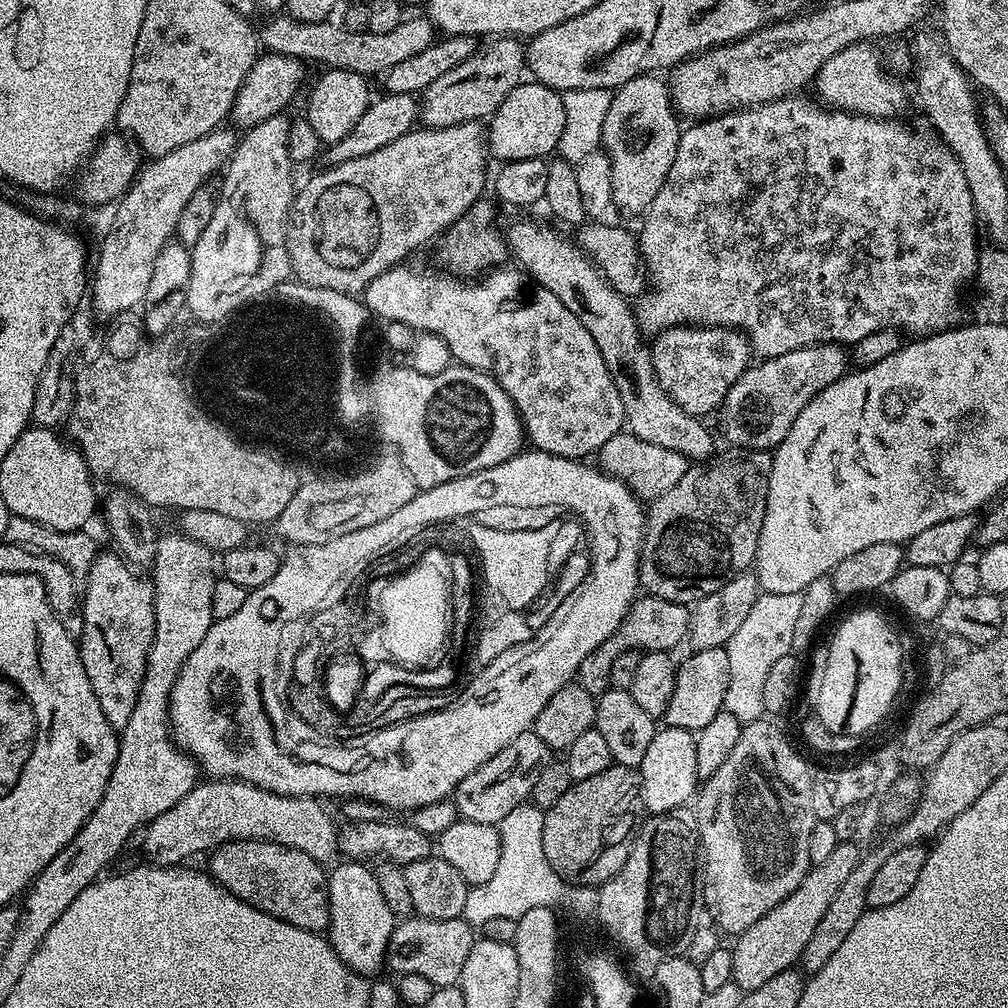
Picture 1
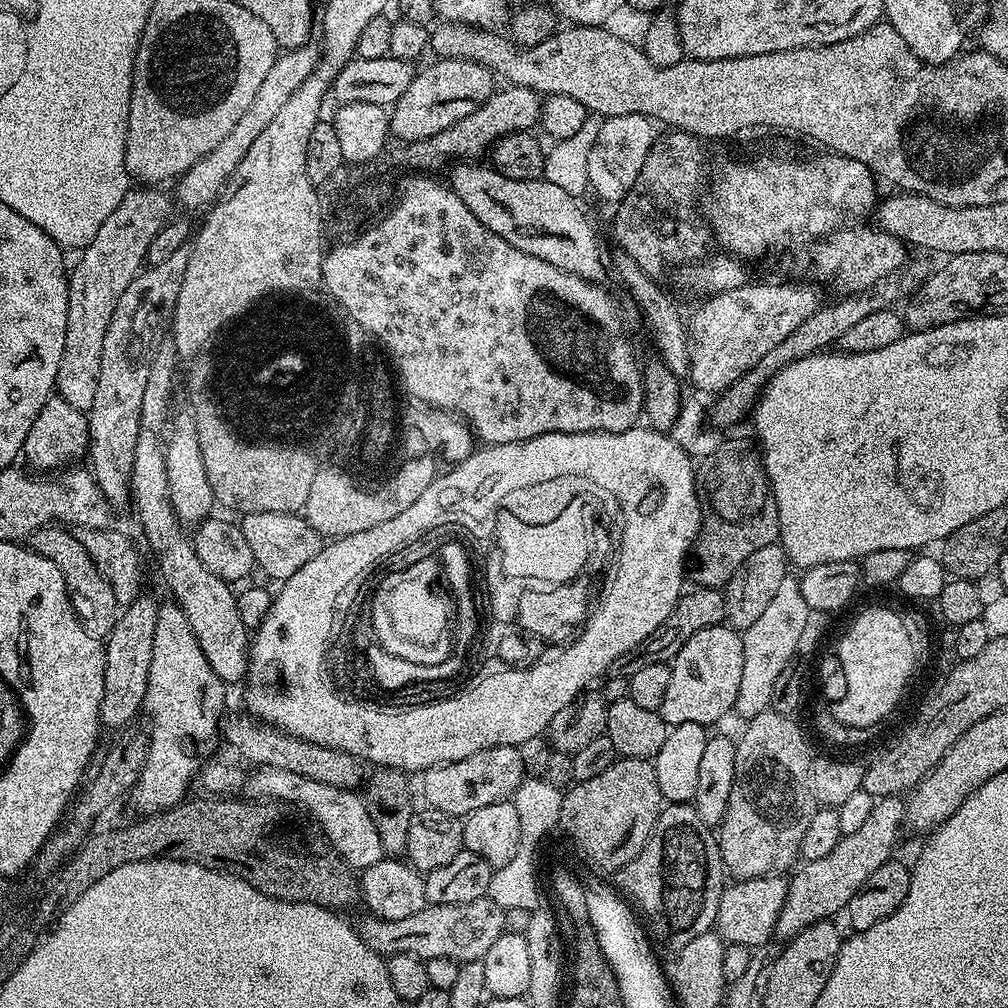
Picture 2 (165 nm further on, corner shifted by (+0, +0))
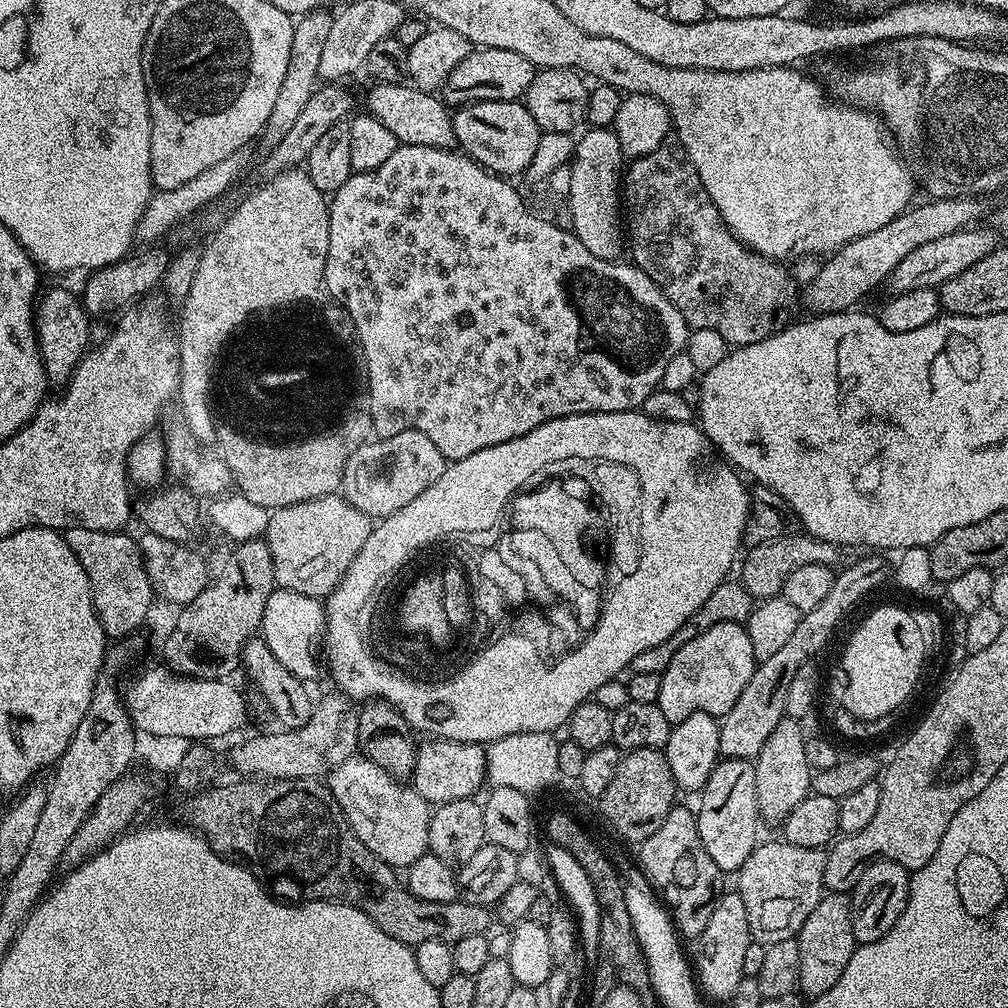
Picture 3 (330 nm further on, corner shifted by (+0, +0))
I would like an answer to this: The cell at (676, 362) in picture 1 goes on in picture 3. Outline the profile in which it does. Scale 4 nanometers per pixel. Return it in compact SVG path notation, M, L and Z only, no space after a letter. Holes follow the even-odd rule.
M959 196L958 198L935 198L927 201L929 204L917 203L909 207L898 218L894 218L886 226L874 230L870 234L862 234L857 240L851 240L846 246L842 246L837 252L831 253L823 261L824 264L816 272L816 277L808 284L808 289L803 289L802 300L808 303L809 313L823 314L825 312L846 312L857 307L856 304L867 292L872 292L880 283L887 281L892 275L894 266L906 258L913 250L918 250L918 246L926 246L926 242L937 238L943 238L946 234L954 234L959 228L966 228L977 223L976 220L984 212L985 201L979 196Z

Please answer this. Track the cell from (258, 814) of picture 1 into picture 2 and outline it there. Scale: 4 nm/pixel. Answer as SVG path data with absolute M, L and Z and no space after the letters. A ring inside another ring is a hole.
M257 767L255 769L256 776L250 777L250 775L243 781L242 789L244 788L243 795L247 797L249 800L279 800L283 802L285 805L293 806L292 804L297 804L298 807L304 808L313 818L313 820L318 824L317 827L320 827L321 835L324 836L326 840L332 845L332 848L335 849L335 851L339 854L340 857L342 857L354 870L363 870L365 868L369 868L369 866L373 865L374 862L378 862L384 858L385 851L384 847L381 844L381 836L378 834L377 827L374 826L373 819L370 818L369 810L368 810L368 804L358 796L360 795L357 791L354 791L353 789L347 789L347 788L340 788L340 787L334 787L330 786L326 783L320 783L316 782L313 779L310 778L302 778L302 775L300 774L294 774L293 771L289 770L280 770L280 769L274 769L274 768L267 768L267 767Z

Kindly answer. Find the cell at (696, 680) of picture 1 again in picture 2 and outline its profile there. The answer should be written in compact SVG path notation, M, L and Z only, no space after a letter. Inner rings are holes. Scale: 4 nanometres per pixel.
M727 623L706 626L706 630L698 630L698 634L686 638L686 646L682 646L682 650L678 650L678 654L670 662L670 686L666 689L666 698L662 698L659 710L661 718L669 726L682 722L698 722L705 726L718 723L735 706L735 698L742 681L742 658L742 635Z

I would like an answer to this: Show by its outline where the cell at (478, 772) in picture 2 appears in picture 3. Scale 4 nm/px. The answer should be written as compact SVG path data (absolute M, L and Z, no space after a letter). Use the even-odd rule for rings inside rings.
M428 738L417 747L416 764L412 767L411 783L415 785L418 794L432 806L456 802L459 799L470 799L477 795L480 787L485 787L488 774L488 757L483 744L467 744L457 740L442 740Z

